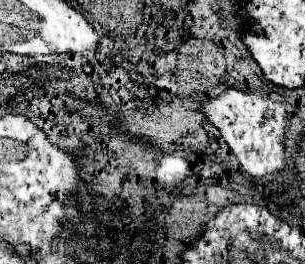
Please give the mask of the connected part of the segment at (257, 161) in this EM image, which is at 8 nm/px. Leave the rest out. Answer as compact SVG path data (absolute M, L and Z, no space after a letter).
M225 89L213 99L203 101L197 107L205 119L221 131L221 137L231 147L233 155L239 159L241 167L253 175L263 177L269 173L279 173L285 169L285 133L287 133L287 111L285 105L275 103L251 93L241 93L237 89Z

